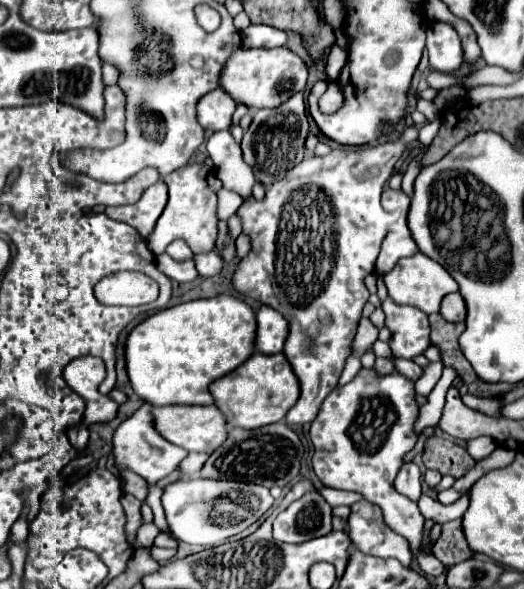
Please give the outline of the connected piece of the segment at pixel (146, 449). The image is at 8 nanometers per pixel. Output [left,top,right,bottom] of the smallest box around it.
[114,405,188,485]

